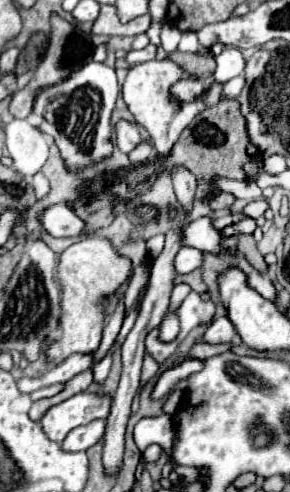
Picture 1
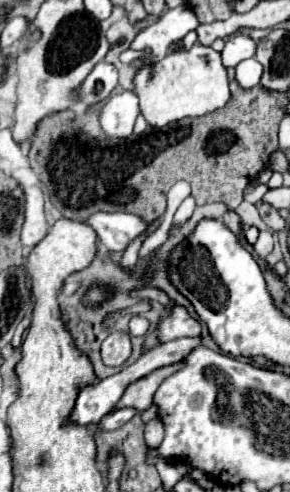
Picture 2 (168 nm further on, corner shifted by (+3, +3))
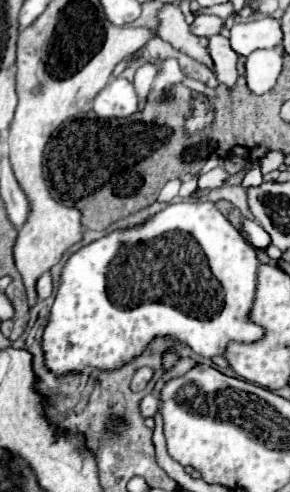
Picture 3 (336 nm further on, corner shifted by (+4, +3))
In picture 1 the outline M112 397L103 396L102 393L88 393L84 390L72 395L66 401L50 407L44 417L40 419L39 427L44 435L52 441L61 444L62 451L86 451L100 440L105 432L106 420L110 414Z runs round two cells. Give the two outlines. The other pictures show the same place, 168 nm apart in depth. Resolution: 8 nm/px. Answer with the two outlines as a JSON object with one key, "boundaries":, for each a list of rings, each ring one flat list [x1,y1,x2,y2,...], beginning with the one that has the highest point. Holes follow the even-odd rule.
{"boundaries":[[[84,390,50,407,40,419,39,427,48,439,61,444,65,435,75,427,107,418,111,400,112,397,103,396,100,392,88,393]],[[98,419,80,427,75,427,68,435,65,435,65,439,61,441,62,451,86,451,103,437,105,427,105,419]]]}

